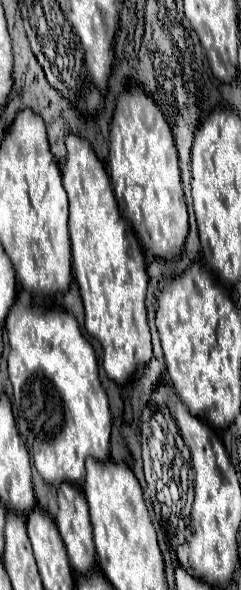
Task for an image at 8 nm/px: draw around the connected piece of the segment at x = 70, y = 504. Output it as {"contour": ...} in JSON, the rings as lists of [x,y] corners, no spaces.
{"contour":[[[79,484],[59,486],[59,512],[57,528],[65,542],[71,566],[77,574],[85,574],[95,566],[95,544],[87,512],[87,500],[83,500],[83,490]]]}

